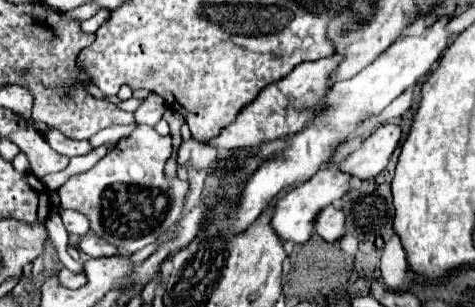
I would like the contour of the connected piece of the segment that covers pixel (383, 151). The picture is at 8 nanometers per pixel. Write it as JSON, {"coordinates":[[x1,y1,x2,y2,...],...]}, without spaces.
{"coordinates":[[384,124,372,136,368,136,358,150,348,154,338,168,340,172,350,174,352,178,358,180,374,178,386,168,398,142,400,142,400,128,394,124]]}

